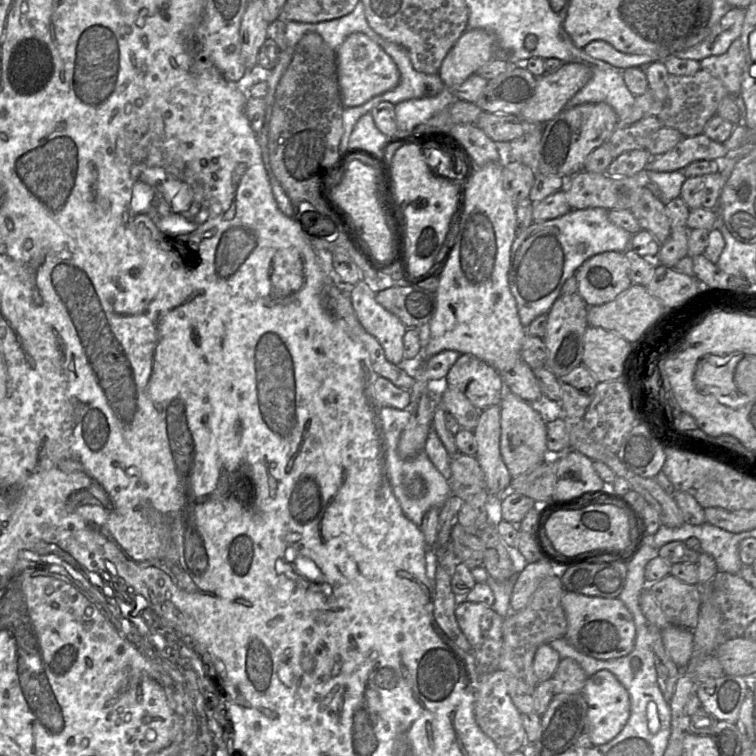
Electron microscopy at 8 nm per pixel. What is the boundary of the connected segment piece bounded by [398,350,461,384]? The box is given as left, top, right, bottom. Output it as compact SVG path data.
M444 350L422 362L420 355L415 359L403 359L398 366L416 380L428 380L444 383L444 379L461 354L457 351Z

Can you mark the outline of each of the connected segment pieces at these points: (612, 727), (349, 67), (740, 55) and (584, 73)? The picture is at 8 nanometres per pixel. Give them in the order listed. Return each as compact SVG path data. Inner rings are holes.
M600 670L587 679L584 696L588 705L587 733L594 746L606 744L622 731L630 717L629 693L614 674Z
M354 32L344 40L336 50L336 61L344 108L366 103L374 96L395 88L400 80L400 72L391 56L361 32Z
M739 39L730 45L726 53L704 58L699 63L702 69L725 85L731 96L740 95L746 61L745 51Z
M565 63L557 71L538 78L535 93L520 113L528 122L545 124L592 78L592 68L582 63Z

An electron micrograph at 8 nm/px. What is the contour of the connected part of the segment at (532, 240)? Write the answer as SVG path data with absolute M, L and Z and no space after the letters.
M603 208L571 210L564 216L553 220L534 222L515 237L511 249L508 283L516 300L519 319L524 328L527 329L536 317L549 312L555 300L561 295L560 291L565 281L574 275L586 260L603 252L624 252L629 249L632 234L613 224L608 213L609 210Z

